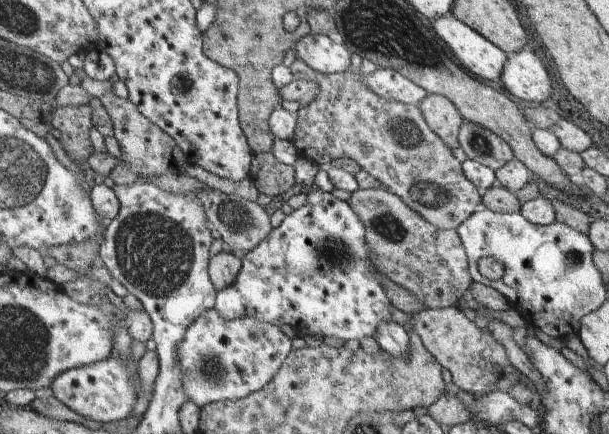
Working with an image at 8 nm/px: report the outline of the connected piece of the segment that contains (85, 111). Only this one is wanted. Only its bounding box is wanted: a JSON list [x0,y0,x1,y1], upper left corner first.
[52,105,94,164]

